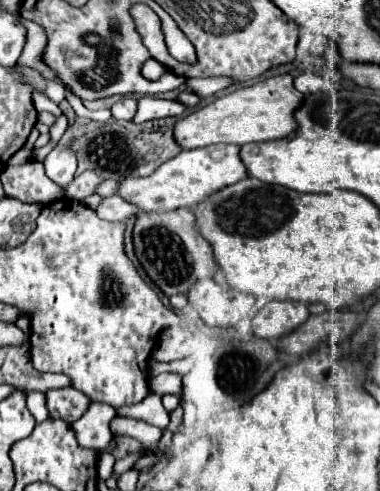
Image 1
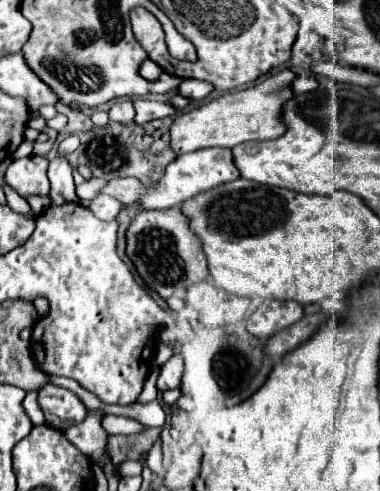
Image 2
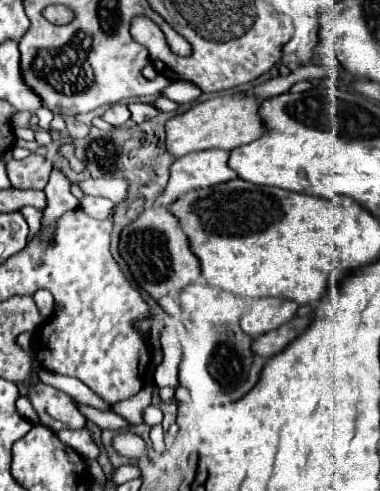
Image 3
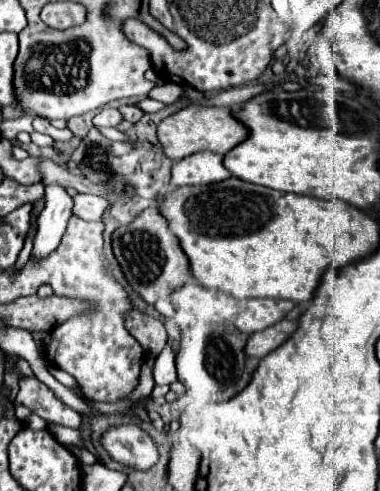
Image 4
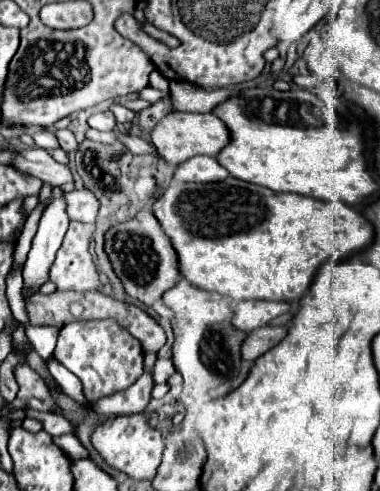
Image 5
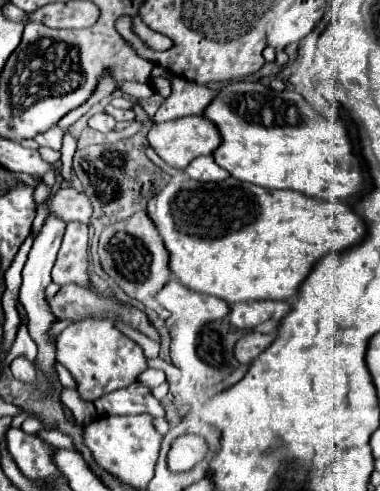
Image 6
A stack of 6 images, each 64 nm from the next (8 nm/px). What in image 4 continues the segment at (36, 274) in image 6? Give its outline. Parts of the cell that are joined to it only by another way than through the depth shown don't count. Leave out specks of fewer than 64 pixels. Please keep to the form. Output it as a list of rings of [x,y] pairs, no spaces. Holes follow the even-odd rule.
[[[60,184],[46,186],[46,204],[38,218],[38,232],[34,238],[32,256],[42,258],[48,252],[56,250],[60,244],[60,234],[64,234],[64,226],[68,216],[72,216],[74,200]]]

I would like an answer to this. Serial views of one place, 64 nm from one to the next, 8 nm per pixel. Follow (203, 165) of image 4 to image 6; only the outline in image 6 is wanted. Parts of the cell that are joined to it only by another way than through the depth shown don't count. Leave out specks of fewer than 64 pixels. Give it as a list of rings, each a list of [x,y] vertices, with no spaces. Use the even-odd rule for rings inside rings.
[[[200,156],[200,158],[194,158],[186,168],[184,168],[184,174],[192,180],[200,180],[200,182],[220,182],[220,180],[226,180],[230,174],[220,168],[212,156]]]

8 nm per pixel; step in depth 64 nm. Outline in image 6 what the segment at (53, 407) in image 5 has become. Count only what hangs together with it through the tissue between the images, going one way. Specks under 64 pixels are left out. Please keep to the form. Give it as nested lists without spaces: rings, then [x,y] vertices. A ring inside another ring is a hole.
[[[16,358],[10,364],[10,370],[12,370],[14,378],[20,380],[20,382],[24,382],[24,384],[32,384],[36,380],[36,370],[34,370],[32,362],[26,360],[26,358]]]

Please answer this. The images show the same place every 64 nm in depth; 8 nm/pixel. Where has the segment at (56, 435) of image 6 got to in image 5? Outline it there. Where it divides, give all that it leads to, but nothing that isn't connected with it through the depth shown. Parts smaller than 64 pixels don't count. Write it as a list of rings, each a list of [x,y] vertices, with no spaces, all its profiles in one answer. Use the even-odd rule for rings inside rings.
[[[56,436],[54,440],[70,458],[88,458],[88,450],[80,444],[76,436]]]

